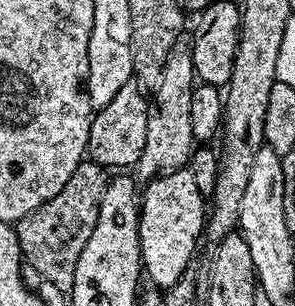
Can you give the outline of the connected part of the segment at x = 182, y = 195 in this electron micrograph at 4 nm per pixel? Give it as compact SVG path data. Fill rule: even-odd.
M189 169L167 171L146 182L143 194L139 199L141 205L141 220L139 221L139 245L141 246L141 265L146 280L150 279L152 286L164 289L175 285L183 277L183 273L194 262L193 254L197 251L197 242L203 239L207 220L207 199L201 195L198 186Z

